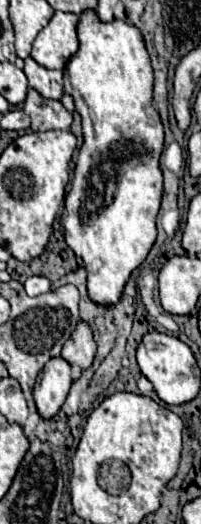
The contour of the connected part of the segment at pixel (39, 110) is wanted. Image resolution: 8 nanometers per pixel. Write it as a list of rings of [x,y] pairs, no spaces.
[[[29,90],[23,102],[23,112],[31,118],[33,132],[45,130],[69,130],[73,116],[63,108],[59,100],[45,100],[37,92]]]

